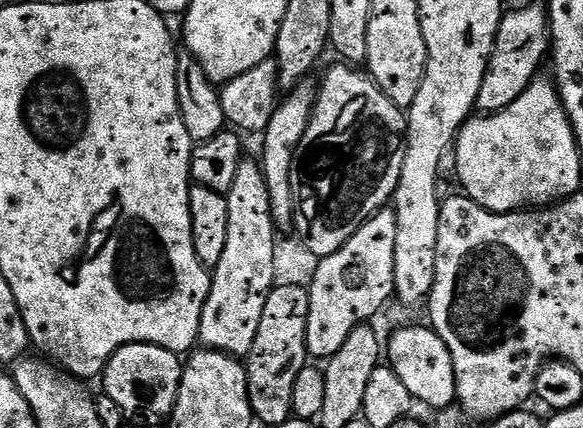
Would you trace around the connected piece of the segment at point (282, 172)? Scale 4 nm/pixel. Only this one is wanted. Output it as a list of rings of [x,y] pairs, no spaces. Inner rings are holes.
[[[305,81],[283,96],[270,125],[262,133],[262,140],[264,139],[262,166],[266,185],[270,189],[272,220],[280,229],[291,228],[296,217],[296,195],[292,192],[292,162],[296,156],[298,145],[306,133],[308,123],[312,120],[312,109],[316,106],[317,88],[313,84],[311,87],[310,84],[311,82]]]

